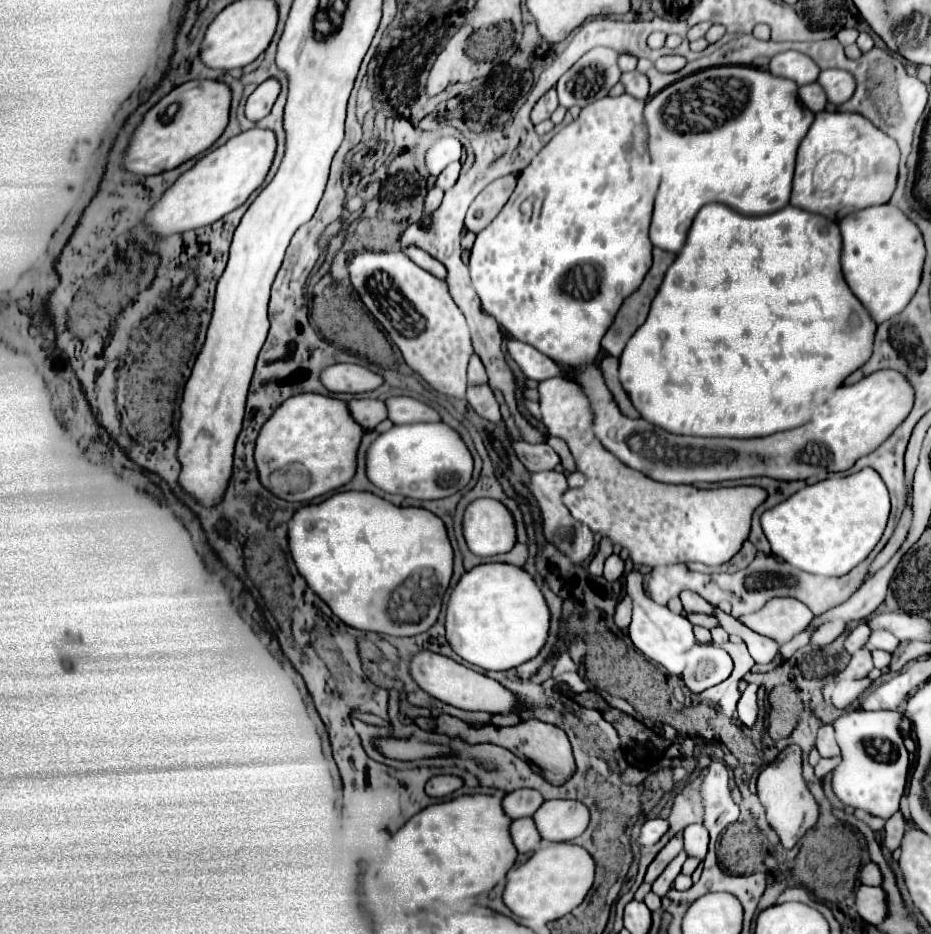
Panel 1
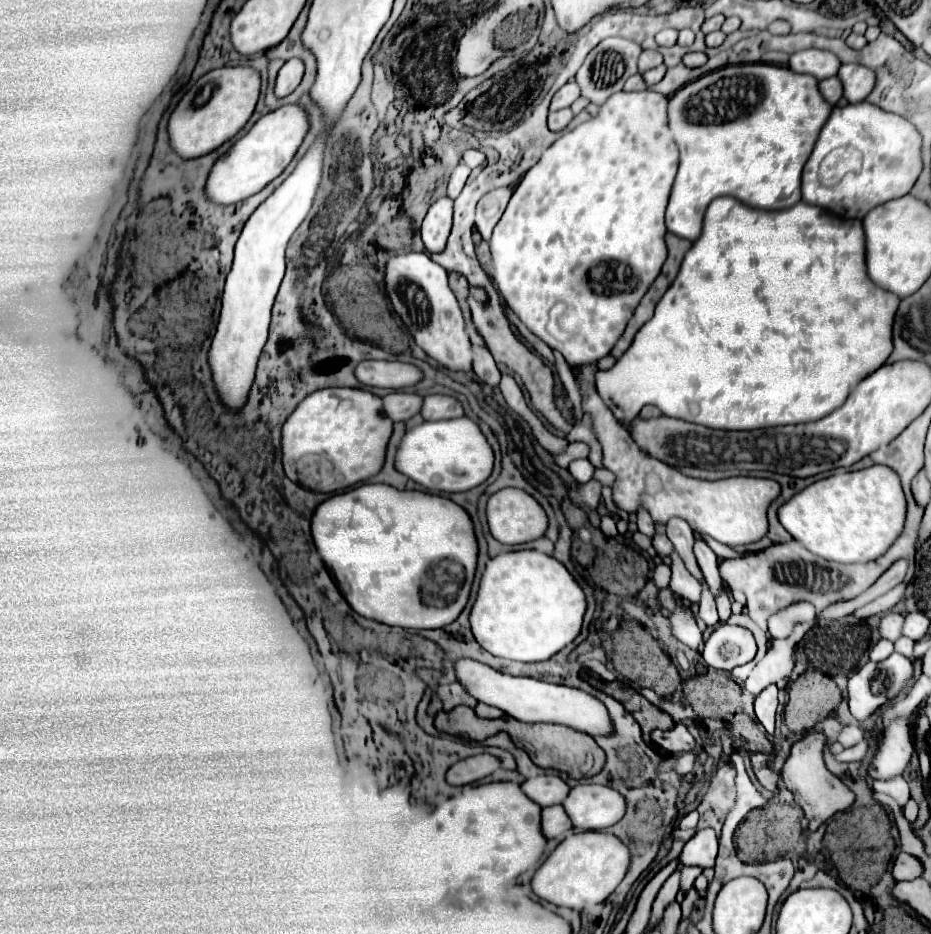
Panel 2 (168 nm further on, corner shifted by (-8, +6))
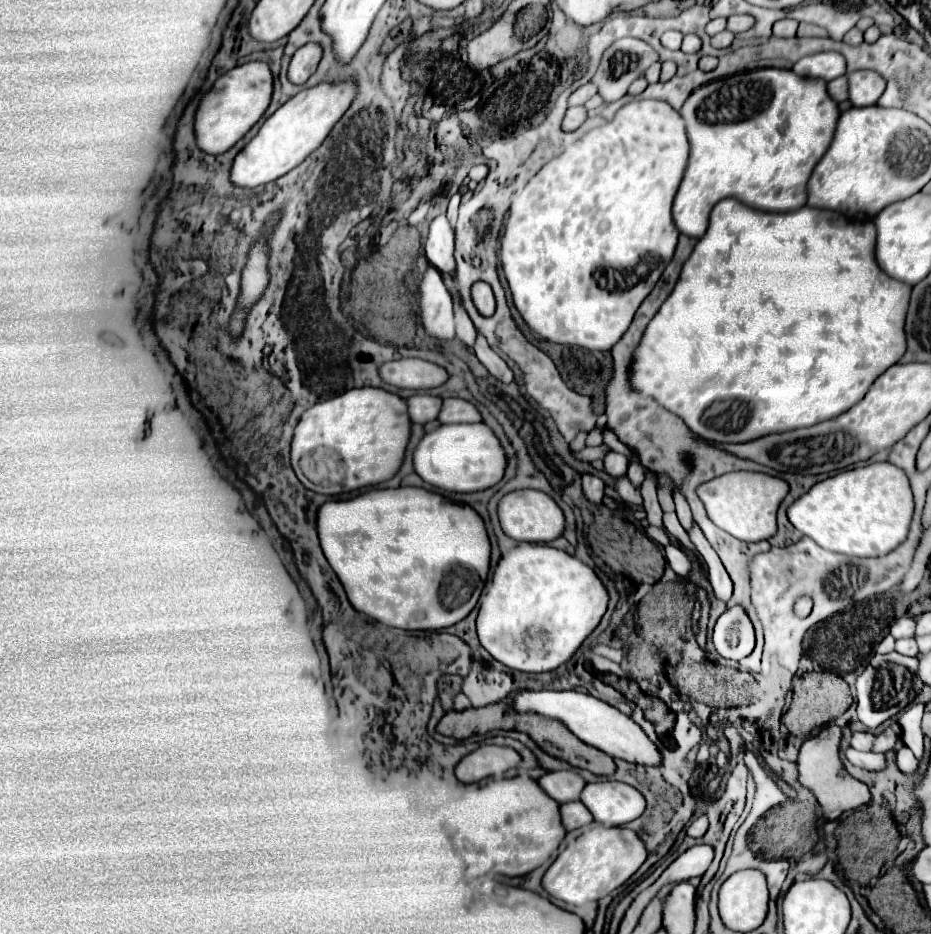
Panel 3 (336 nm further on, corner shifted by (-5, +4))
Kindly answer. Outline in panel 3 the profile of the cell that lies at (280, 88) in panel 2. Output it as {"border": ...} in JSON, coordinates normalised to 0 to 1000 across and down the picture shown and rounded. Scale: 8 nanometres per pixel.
{"border":[[[329,47],[318,54],[309,71],[309,86],[314,90],[327,90],[344,66],[346,54],[342,47]]]}

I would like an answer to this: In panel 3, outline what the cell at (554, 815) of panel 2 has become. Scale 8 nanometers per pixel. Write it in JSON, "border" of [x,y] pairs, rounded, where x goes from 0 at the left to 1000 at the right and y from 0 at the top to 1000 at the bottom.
{"border":[[[608,859],[608,863],[602,863],[602,874],[608,891],[636,882],[634,869],[625,863],[625,859]]]}

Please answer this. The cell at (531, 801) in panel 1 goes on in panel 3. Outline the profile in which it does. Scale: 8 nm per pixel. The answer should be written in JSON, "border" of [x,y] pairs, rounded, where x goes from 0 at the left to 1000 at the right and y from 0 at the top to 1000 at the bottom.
{"border":[[[610,824],[610,827],[589,827],[582,833],[578,833],[578,839],[599,861],[621,857],[625,844],[629,842],[629,837],[617,824]]]}

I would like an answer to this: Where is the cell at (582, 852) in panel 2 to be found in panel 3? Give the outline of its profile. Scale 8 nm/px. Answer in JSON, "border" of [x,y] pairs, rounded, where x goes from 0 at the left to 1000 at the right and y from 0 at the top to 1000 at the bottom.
{"border":[[[638,884],[636,889],[623,893],[599,914],[599,919],[582,940],[582,951],[604,966],[625,970],[629,966],[640,966],[644,959],[651,959],[664,949],[668,949],[690,927],[692,921],[692,901],[679,889],[666,884]]]}

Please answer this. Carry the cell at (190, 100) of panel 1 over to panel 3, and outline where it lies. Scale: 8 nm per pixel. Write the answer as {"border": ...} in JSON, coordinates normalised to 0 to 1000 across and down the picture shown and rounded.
{"border":[[[266,66],[234,81],[232,90],[215,105],[208,122],[211,156],[221,165],[236,165],[249,158],[284,122],[292,105],[292,79],[284,66]]]}

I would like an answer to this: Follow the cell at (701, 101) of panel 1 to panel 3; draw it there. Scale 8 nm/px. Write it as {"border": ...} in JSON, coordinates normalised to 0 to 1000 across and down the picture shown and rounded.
{"border":[[[814,73],[765,86],[745,96],[728,120],[737,135],[741,169],[724,212],[722,233],[728,248],[741,255],[754,255],[765,221],[782,210],[821,227],[849,227],[861,223],[866,218],[866,195],[876,173],[892,156],[902,124],[900,111],[889,103],[885,86],[861,84],[851,75],[836,73]]]}

